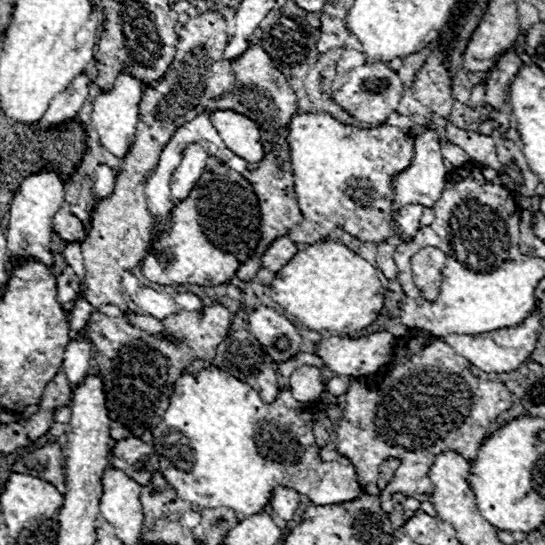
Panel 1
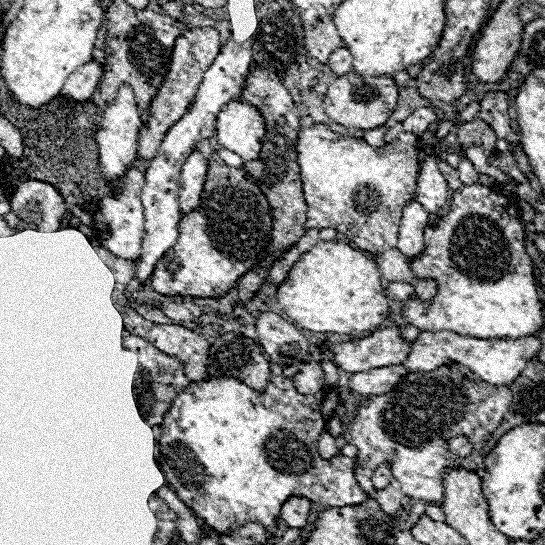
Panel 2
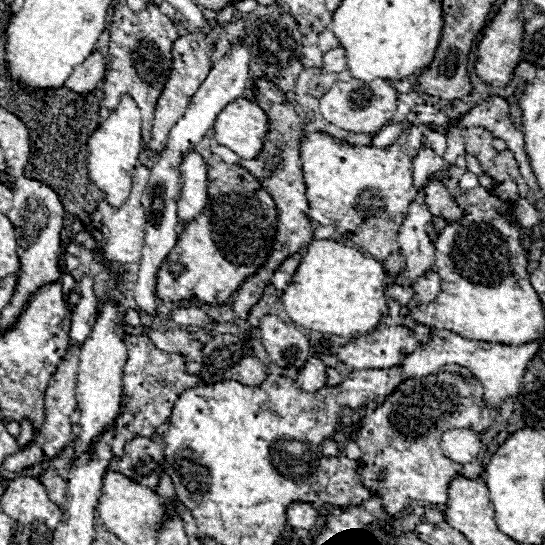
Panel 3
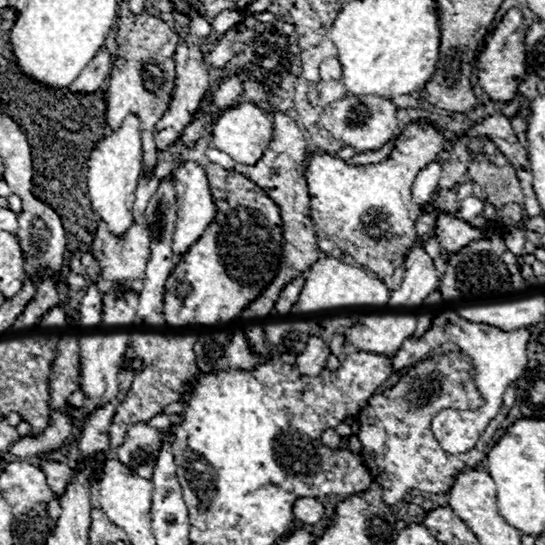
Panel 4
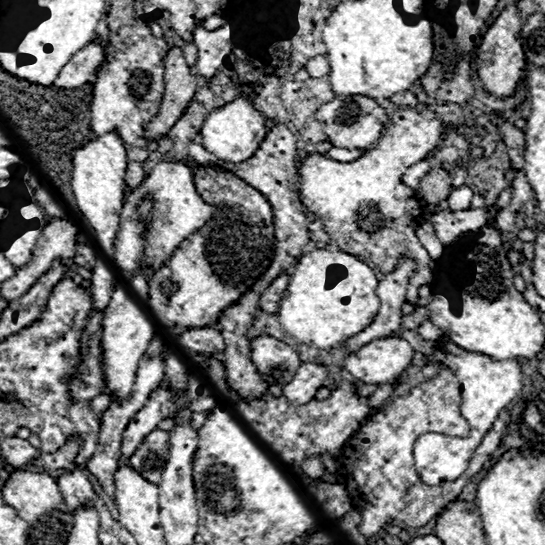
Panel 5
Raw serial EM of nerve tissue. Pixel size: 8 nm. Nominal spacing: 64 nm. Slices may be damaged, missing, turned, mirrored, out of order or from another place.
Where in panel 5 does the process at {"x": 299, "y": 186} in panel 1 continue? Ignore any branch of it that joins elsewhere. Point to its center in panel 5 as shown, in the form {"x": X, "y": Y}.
{"x": 367, "y": 211}

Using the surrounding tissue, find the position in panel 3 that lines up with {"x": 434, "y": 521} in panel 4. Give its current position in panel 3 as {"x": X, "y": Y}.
{"x": 435, "y": 533}

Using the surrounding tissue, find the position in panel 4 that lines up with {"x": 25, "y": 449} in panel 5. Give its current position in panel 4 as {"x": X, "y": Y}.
{"x": 13, "y": 439}

